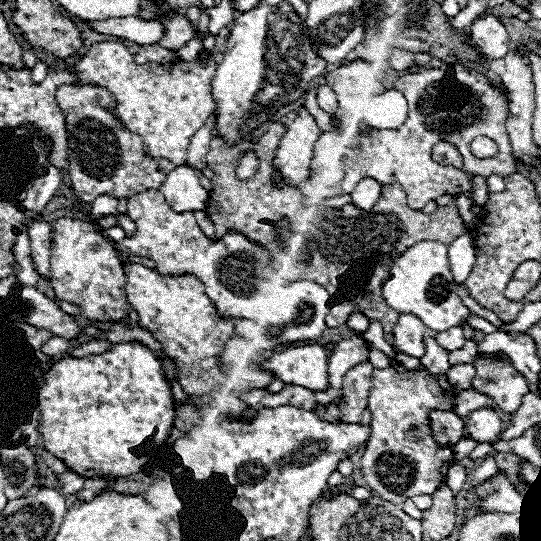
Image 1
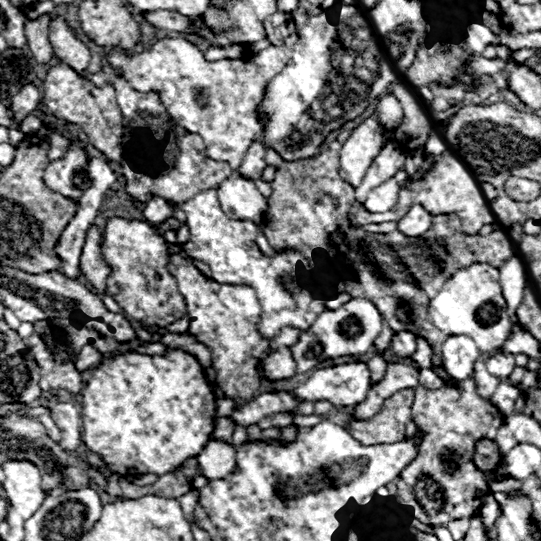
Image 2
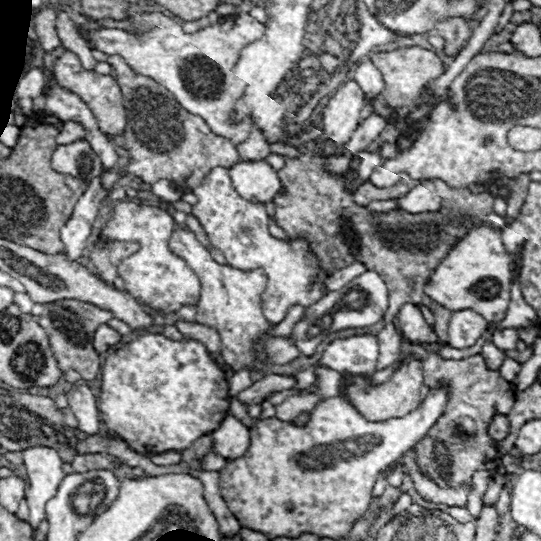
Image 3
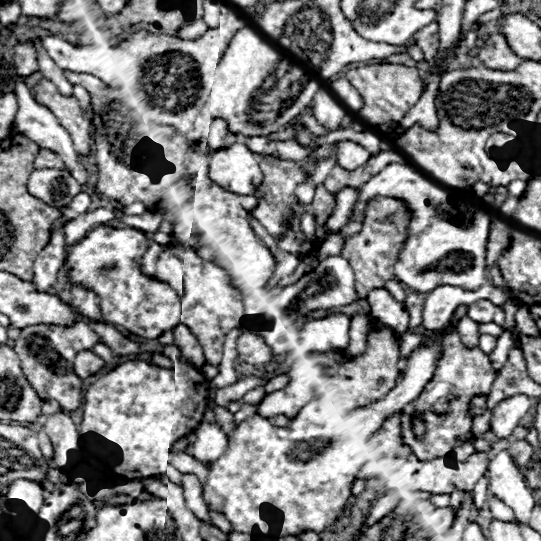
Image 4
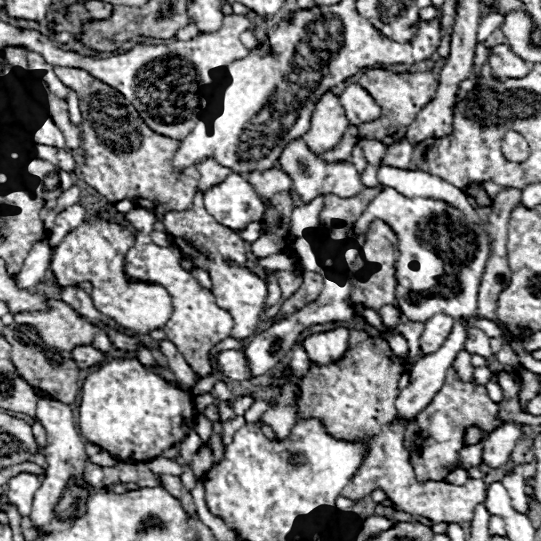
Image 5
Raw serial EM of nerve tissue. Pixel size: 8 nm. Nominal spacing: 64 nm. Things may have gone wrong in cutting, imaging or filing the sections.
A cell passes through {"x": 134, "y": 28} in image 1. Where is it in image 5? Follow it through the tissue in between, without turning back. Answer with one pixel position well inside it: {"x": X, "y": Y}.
{"x": 98, "y": 10}

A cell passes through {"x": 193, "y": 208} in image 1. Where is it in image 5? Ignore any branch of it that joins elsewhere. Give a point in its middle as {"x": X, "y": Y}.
{"x": 235, "y": 204}

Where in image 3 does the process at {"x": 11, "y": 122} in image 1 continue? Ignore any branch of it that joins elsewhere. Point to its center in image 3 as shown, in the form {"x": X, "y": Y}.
{"x": 102, "y": 93}

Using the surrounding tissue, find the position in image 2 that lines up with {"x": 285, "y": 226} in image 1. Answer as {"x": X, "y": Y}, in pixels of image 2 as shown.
{"x": 337, "y": 234}

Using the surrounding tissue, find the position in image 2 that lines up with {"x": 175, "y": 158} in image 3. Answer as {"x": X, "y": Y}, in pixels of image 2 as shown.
{"x": 168, "y": 178}

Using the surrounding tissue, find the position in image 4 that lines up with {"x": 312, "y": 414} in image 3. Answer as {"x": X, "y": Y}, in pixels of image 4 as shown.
{"x": 293, "y": 411}

